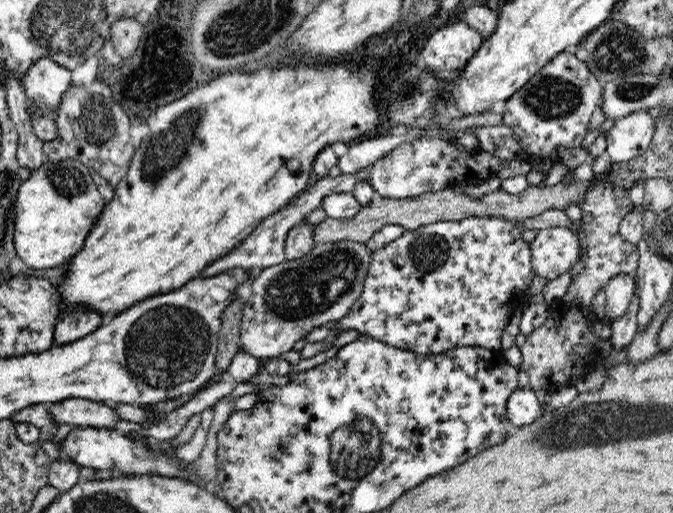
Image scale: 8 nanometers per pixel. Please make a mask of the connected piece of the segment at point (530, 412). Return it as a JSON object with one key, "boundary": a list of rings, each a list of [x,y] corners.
{"boundary":[[[529,386],[514,390],[508,396],[506,412],[510,426],[522,426],[534,421],[540,414],[535,390]]]}

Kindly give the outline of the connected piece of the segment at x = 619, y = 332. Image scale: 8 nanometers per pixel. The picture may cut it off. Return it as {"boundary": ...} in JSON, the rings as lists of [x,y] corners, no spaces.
{"boundary":[[[636,273],[634,277],[634,296],[630,302],[626,315],[612,321],[610,341],[614,349],[626,348],[632,342],[634,335],[638,332],[638,311],[639,311],[639,282]]]}

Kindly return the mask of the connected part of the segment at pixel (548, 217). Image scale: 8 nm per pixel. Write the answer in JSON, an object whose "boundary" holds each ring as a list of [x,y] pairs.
{"boundary":[[[550,208],[546,212],[542,212],[535,217],[523,219],[523,228],[554,228],[557,226],[562,226],[570,229],[572,232],[576,232],[578,236],[579,247],[578,258],[575,261],[575,264],[581,260],[585,260],[587,256],[587,234],[583,229],[583,219],[579,219],[579,222],[576,223],[568,215],[566,215],[565,210],[560,210],[559,208]]]}

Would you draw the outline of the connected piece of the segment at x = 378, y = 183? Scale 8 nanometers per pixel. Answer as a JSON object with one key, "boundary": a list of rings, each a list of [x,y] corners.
{"boundary":[[[422,137],[391,150],[373,163],[369,170],[369,184],[384,198],[414,198],[446,188],[478,185],[485,179],[496,176],[504,164],[479,146],[470,150],[458,149],[456,138],[446,141]]]}

